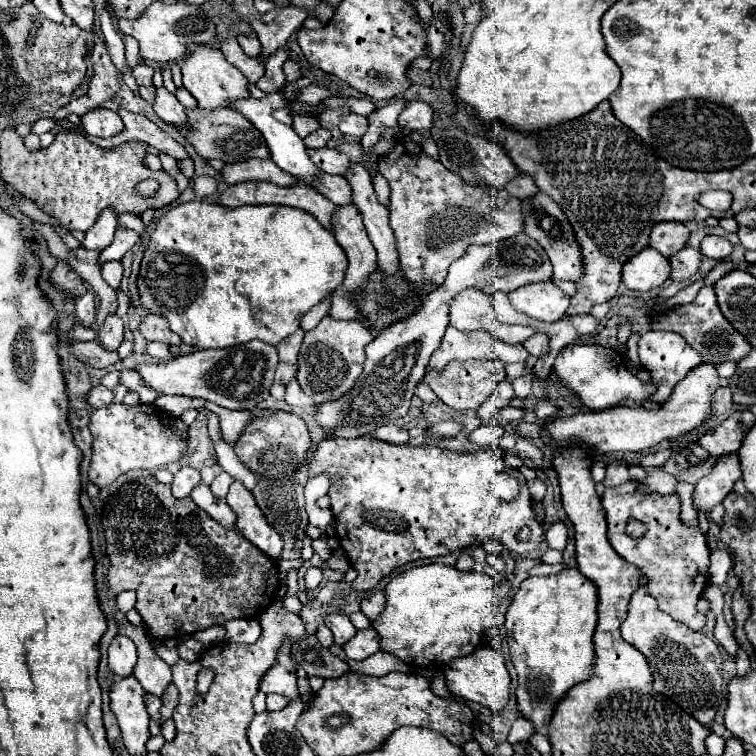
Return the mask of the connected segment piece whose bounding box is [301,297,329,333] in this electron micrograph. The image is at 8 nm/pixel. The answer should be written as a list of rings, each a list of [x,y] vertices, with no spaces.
[[[329,297],[319,305],[319,307],[313,307],[305,317],[303,317],[303,321],[301,321],[301,327],[305,329],[305,333],[307,331],[311,331],[323,317],[325,317],[325,313],[329,311]]]

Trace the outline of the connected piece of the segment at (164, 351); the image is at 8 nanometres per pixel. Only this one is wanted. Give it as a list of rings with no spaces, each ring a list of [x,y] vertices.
[[[149,341],[149,343],[145,345],[145,349],[147,349],[147,353],[149,353],[153,359],[157,359],[157,361],[167,361],[167,359],[171,359],[169,347],[167,347],[165,343],[161,343],[161,341]]]

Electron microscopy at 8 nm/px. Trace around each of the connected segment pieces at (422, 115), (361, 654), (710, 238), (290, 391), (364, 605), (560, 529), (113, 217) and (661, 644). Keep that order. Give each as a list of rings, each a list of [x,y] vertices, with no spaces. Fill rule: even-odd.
[[[407,101],[405,109],[399,113],[399,125],[409,127],[413,131],[431,129],[433,107],[425,101]]]
[[[369,627],[369,629],[357,631],[357,635],[343,645],[343,649],[345,649],[347,659],[363,661],[363,659],[367,659],[379,651],[379,641],[381,639],[379,639],[377,631],[373,627]]]
[[[707,235],[703,237],[701,241],[701,253],[705,257],[711,257],[711,259],[725,259],[729,253],[733,251],[733,245],[725,239],[725,237],[717,237],[717,235]]]
[[[293,379],[293,381],[289,381],[289,383],[285,385],[285,401],[287,401],[289,405],[297,405],[297,407],[315,405],[315,401],[311,401],[311,397],[307,397],[307,395],[301,391],[297,379]]]
[[[373,591],[367,599],[361,601],[361,611],[373,621],[381,611],[385,609],[385,593],[383,591]]]
[[[561,521],[549,525],[547,531],[545,531],[545,539],[547,539],[547,543],[549,543],[551,549],[563,551],[565,545],[567,545],[567,527]]]
[[[105,209],[97,223],[85,233],[85,239],[81,241],[81,247],[87,251],[99,251],[111,245],[113,235],[115,235],[115,225],[117,225],[117,213],[113,209]]]
[[[641,577],[639,589],[633,593],[629,603],[629,617],[621,625],[621,635],[639,649],[653,673],[653,687],[665,697],[679,701],[679,705],[689,711],[703,725],[709,725],[719,709],[721,685],[719,675],[719,647],[701,631],[693,631],[687,625],[671,619],[667,613],[657,609],[657,601],[647,595],[647,577]],[[687,695],[691,695],[687,699]]]

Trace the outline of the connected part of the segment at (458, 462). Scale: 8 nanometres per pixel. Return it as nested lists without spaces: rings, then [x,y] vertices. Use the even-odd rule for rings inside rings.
[[[371,435],[341,439],[331,437],[319,441],[317,449],[309,457],[309,477],[327,475],[331,487],[327,497],[331,499],[331,511],[337,517],[337,539],[345,549],[351,567],[357,571],[353,589],[371,591],[383,577],[387,577],[399,565],[449,555],[463,551],[469,545],[479,545],[487,537],[499,537],[513,555],[525,555],[539,547],[543,527],[535,521],[531,509],[531,495],[525,479],[519,475],[519,493],[513,501],[503,501],[491,493],[491,481],[501,471],[513,471],[503,461],[503,449],[479,449],[471,453],[459,453],[439,449],[431,445],[393,445]],[[521,527],[529,527],[533,533],[527,543],[517,541]]]

